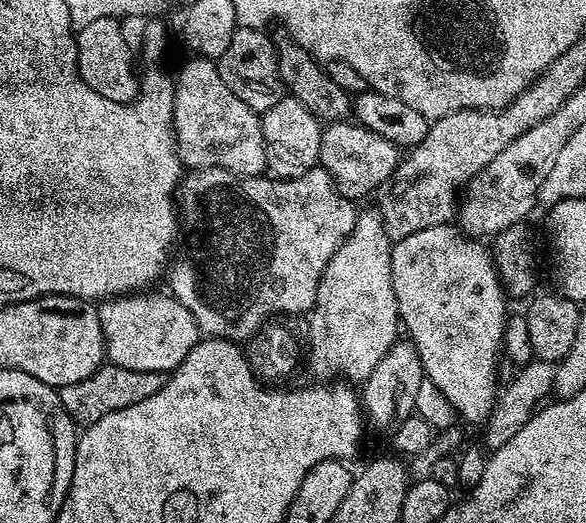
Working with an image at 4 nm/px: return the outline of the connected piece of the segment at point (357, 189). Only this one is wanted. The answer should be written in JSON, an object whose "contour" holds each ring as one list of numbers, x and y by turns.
{"contour":[[356,121,331,123,321,132,319,166,333,179,337,192,348,199,360,201,364,195,371,194,380,183,388,184,397,170,398,162,397,144,379,137,379,133]]}

